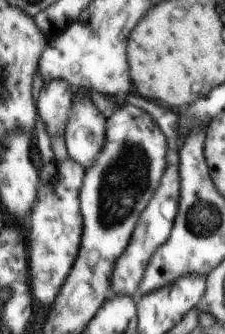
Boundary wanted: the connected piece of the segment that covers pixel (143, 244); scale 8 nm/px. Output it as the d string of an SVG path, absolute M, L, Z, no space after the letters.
M168 149L166 151L166 164L167 167L161 176L159 185L145 209L140 213L128 246L125 248L123 255L120 255L116 261L110 277L112 295L121 294L136 298L140 281L151 256L160 245L167 241L172 230L178 212L180 196L179 154L177 150Z

